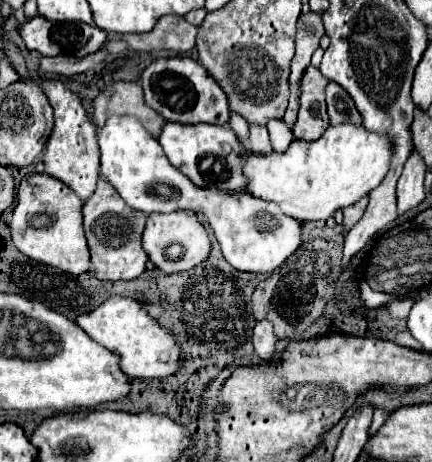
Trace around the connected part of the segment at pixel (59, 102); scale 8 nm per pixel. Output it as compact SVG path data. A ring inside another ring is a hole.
M41 80L41 88L55 110L55 128L47 140L43 154L45 172L67 184L85 202L93 194L95 182L99 178L99 146L95 126L91 124L91 116L85 110L81 98L71 92L61 80Z

